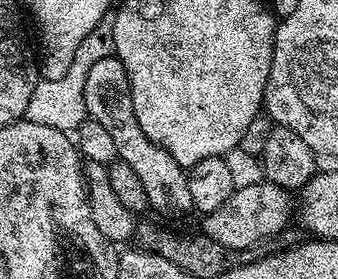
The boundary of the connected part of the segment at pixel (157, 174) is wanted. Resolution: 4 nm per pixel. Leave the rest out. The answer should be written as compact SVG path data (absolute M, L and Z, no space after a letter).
M112 55L93 63L86 79L85 89L88 116L100 123L110 134L115 144L116 158L128 163L136 172L137 179L140 179L141 187L145 190L148 208L165 217L190 214L193 211L193 198L190 197L186 170L141 131L136 112L133 111L128 75L119 57Z

